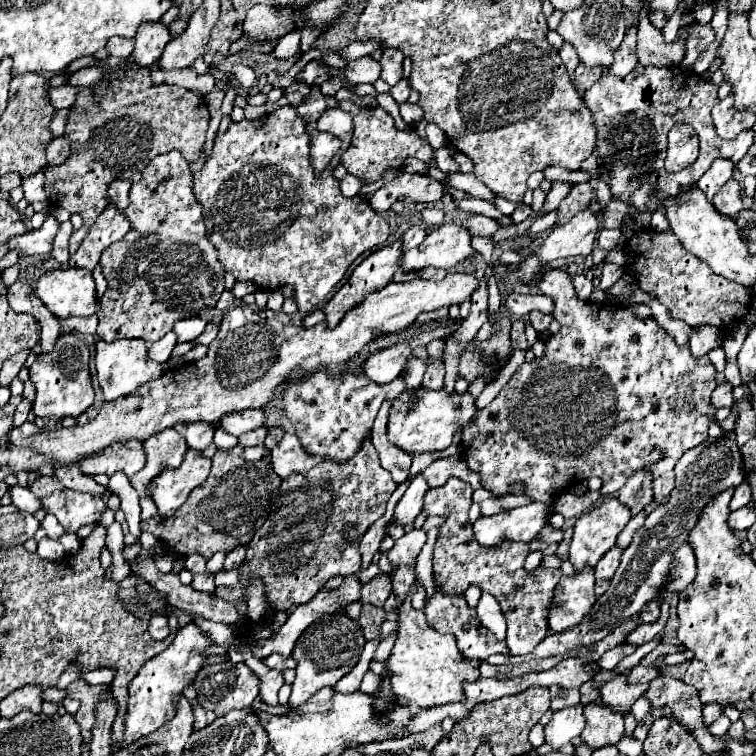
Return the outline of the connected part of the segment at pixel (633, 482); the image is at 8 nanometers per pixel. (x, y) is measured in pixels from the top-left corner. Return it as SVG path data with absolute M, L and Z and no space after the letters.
M636 470L618 492L618 500L630 508L632 514L642 512L652 502L652 474Z

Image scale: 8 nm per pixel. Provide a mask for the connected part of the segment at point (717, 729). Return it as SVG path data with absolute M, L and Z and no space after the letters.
M722 715L716 722L708 727L708 730L714 735L723 736L727 733L731 724L730 719L726 715Z

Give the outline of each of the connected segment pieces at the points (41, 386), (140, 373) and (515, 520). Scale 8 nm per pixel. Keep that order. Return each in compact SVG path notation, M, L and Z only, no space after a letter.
M62 334L60 342L56 342L56 350L48 356L40 354L38 360L30 366L30 382L36 386L36 398L32 404L36 416L78 418L82 412L86 412L86 408L94 402L94 390L88 370L88 346L84 340L72 334Z
M98 340L96 342L96 370L98 370L98 382L100 388L104 392L106 400L116 400L124 394L130 394L136 390L136 386L142 386L148 380L160 378L160 374L166 372L166 364L158 364L148 360L146 356L148 346L144 340L116 340L116 342L104 342Z
M532 502L514 510L502 510L500 514L478 518L474 522L474 534L484 546L498 546L504 538L530 542L548 524L548 514L548 506L542 506L542 502Z

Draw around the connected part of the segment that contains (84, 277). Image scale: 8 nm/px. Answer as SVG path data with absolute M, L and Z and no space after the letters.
M50 270L34 282L32 294L40 298L56 318L92 316L98 310L96 286L90 270Z

